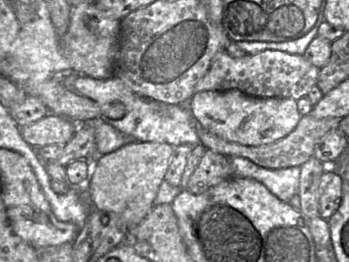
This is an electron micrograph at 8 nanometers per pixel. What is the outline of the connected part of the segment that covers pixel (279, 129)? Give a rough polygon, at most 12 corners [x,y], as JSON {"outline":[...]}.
{"outline":[[237,89],[186,104],[205,130],[261,146],[290,134],[297,100]]}

